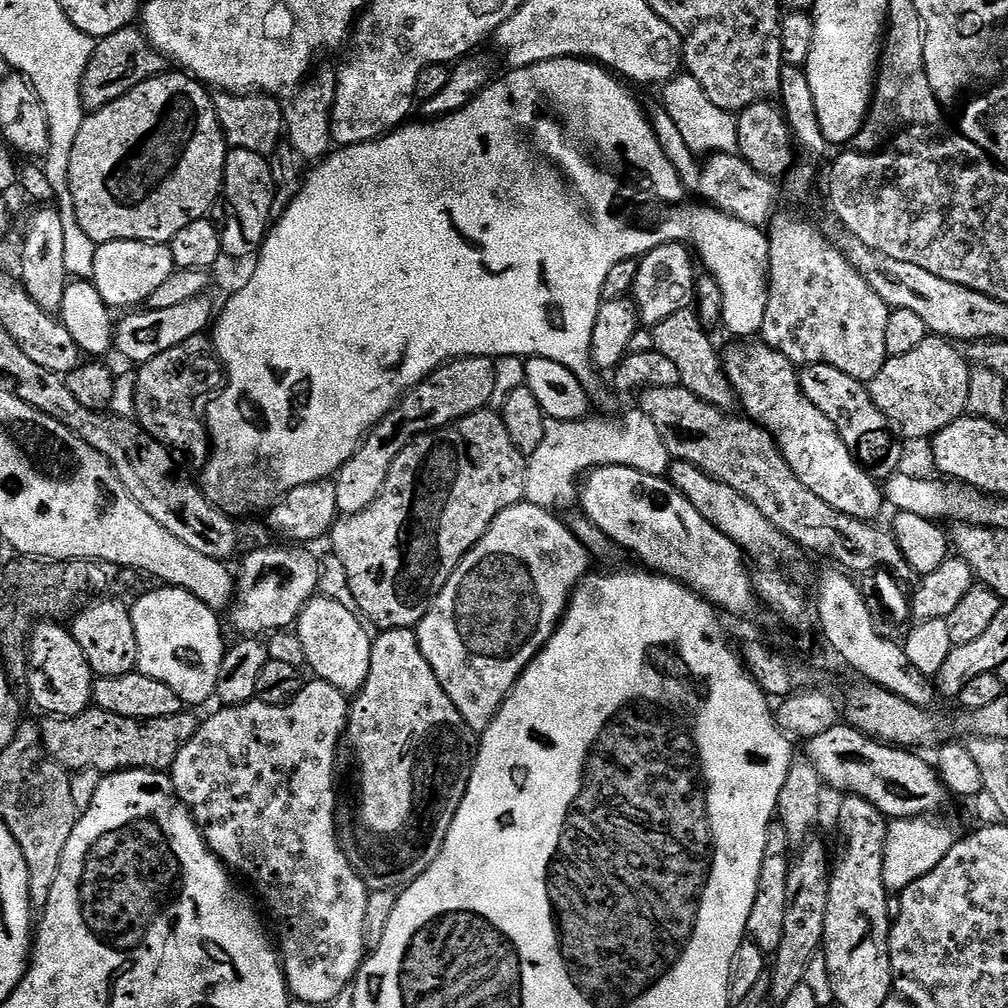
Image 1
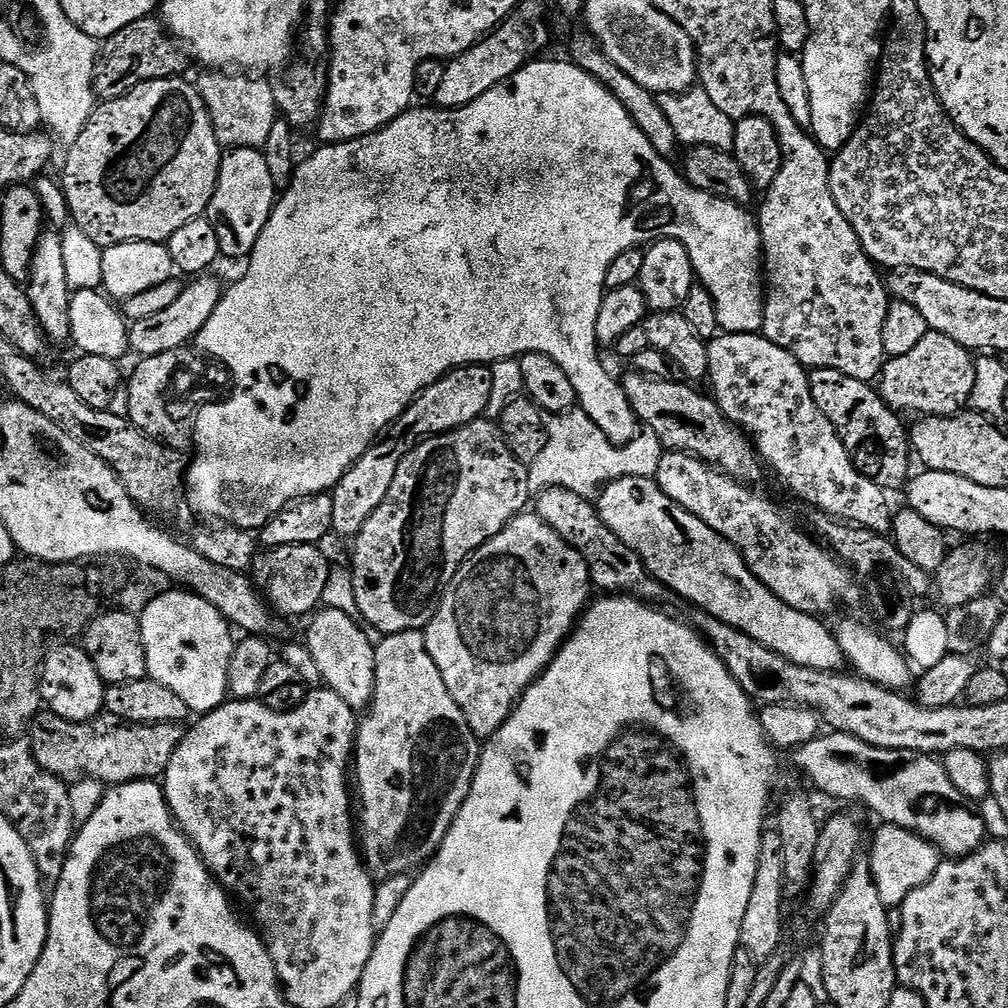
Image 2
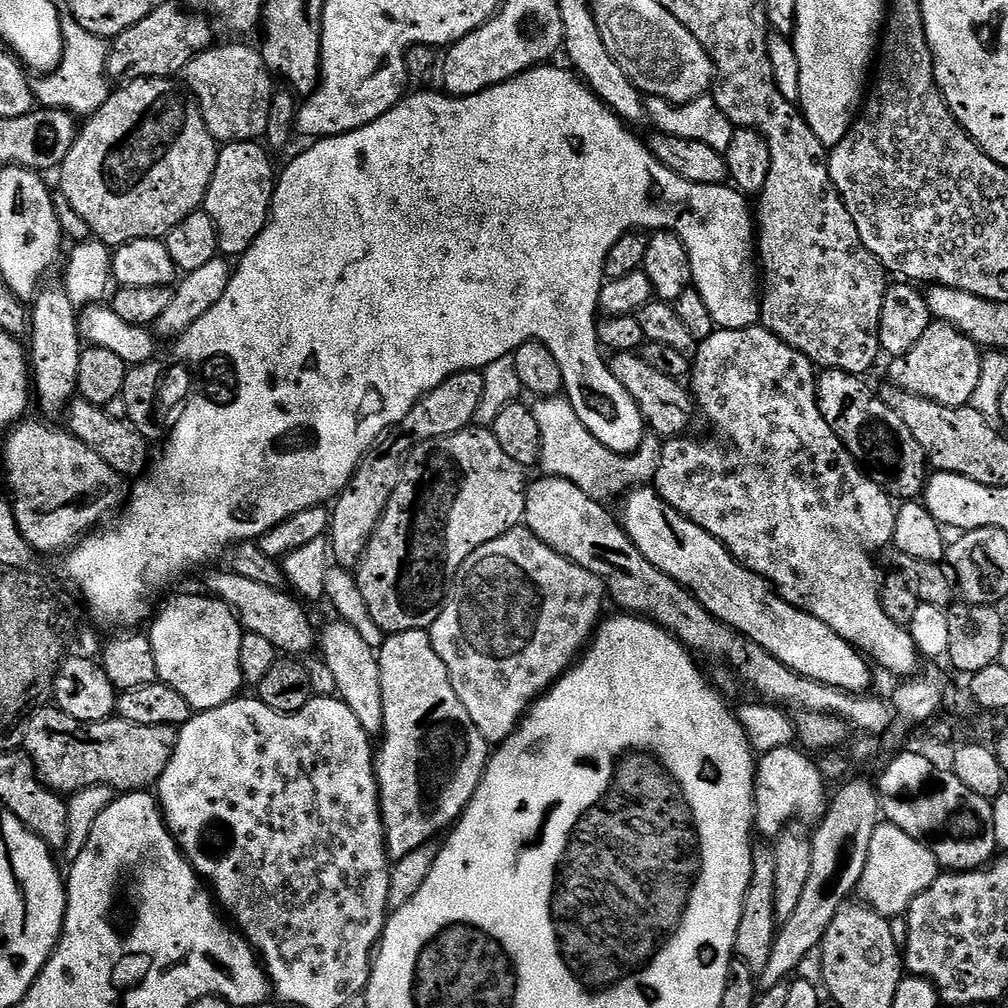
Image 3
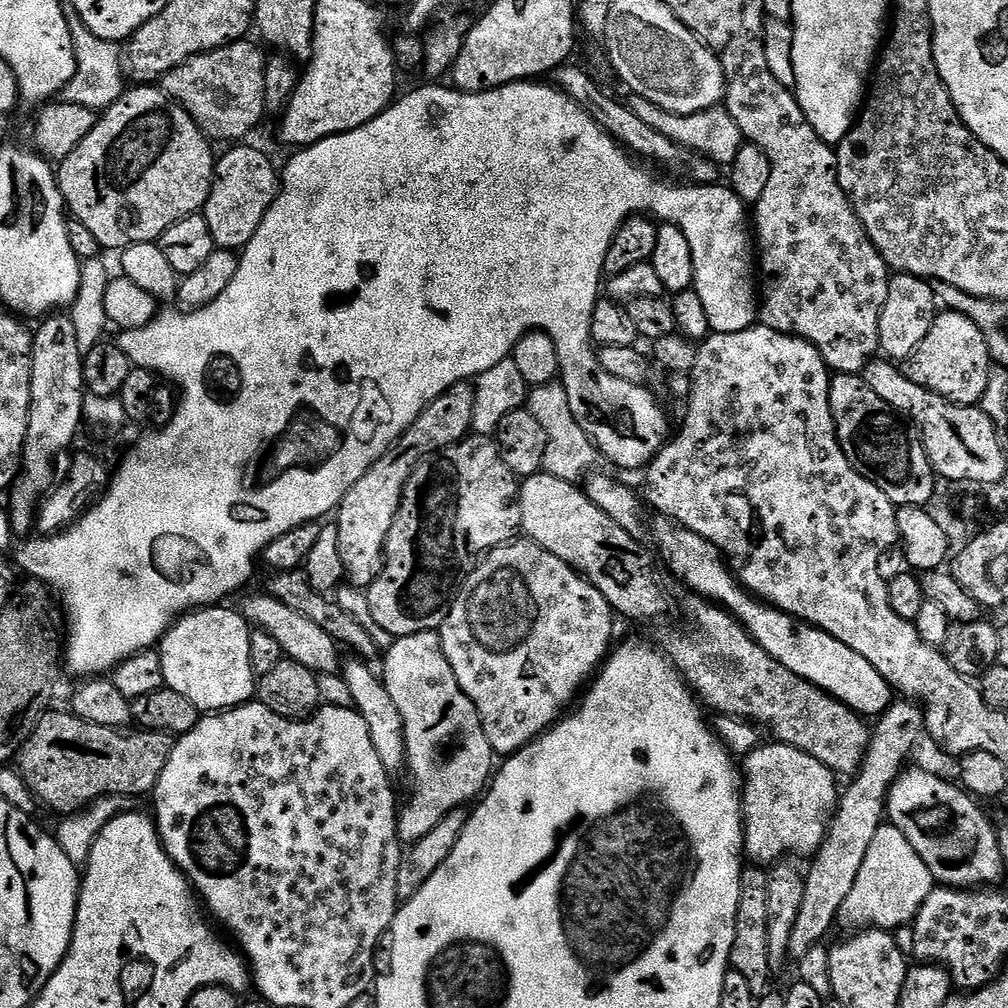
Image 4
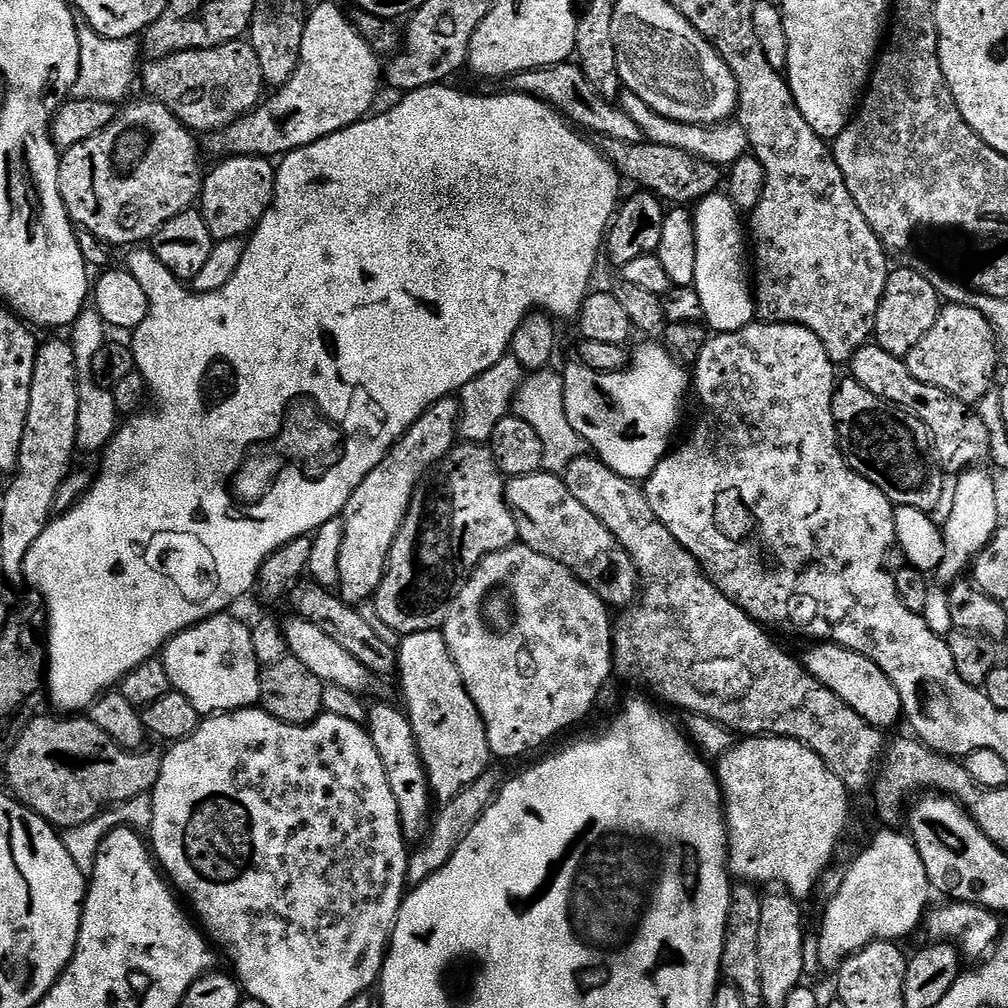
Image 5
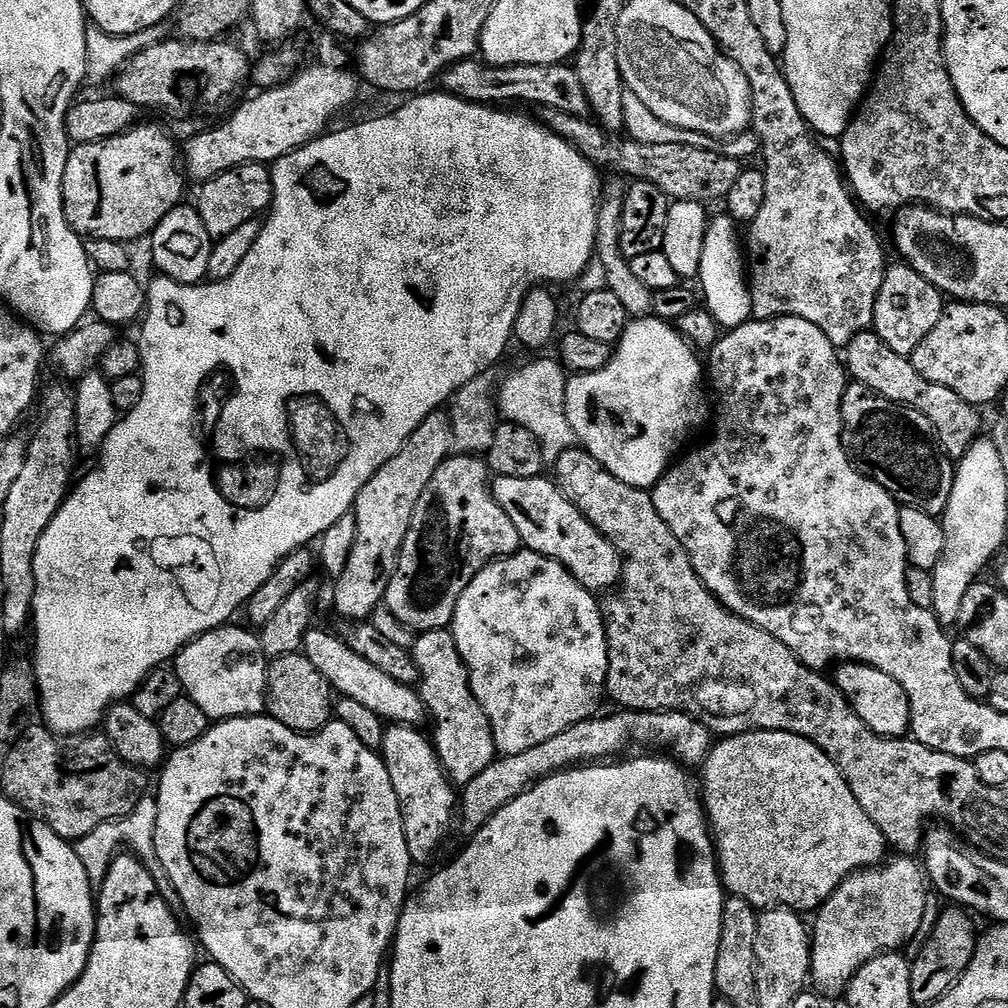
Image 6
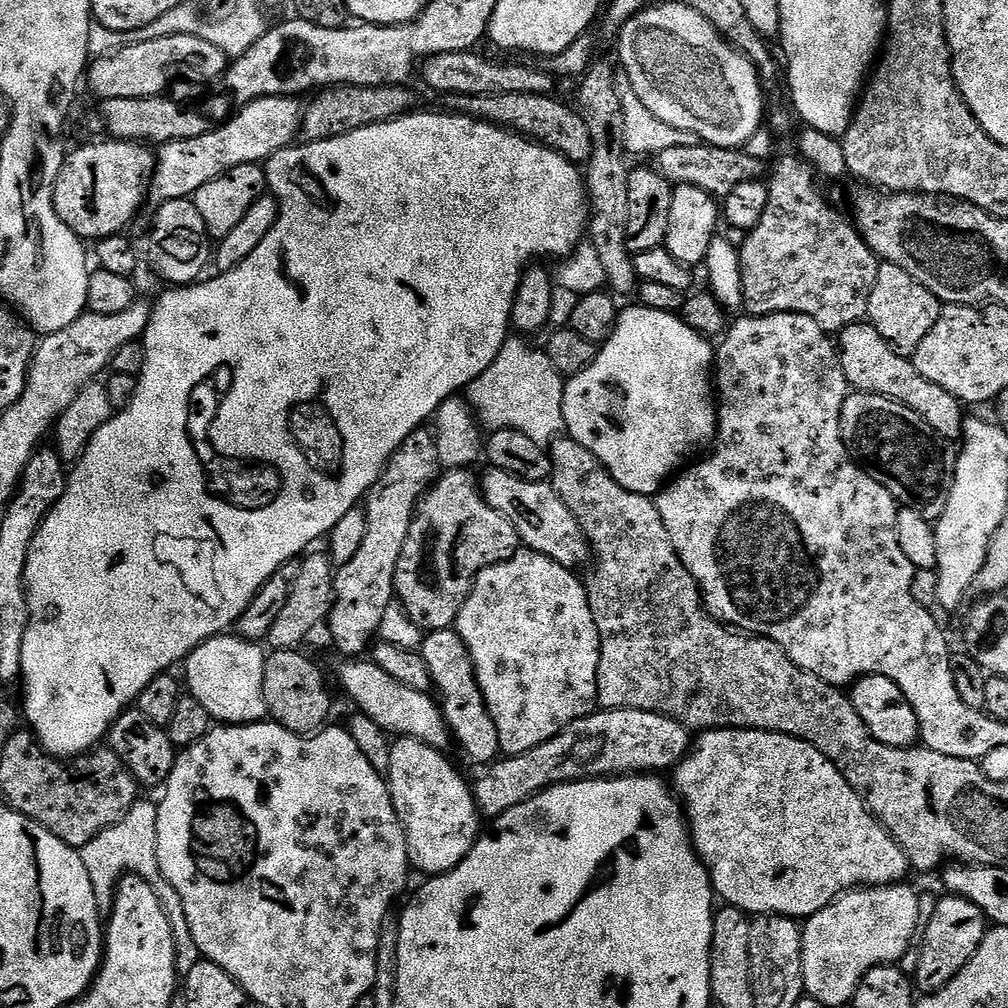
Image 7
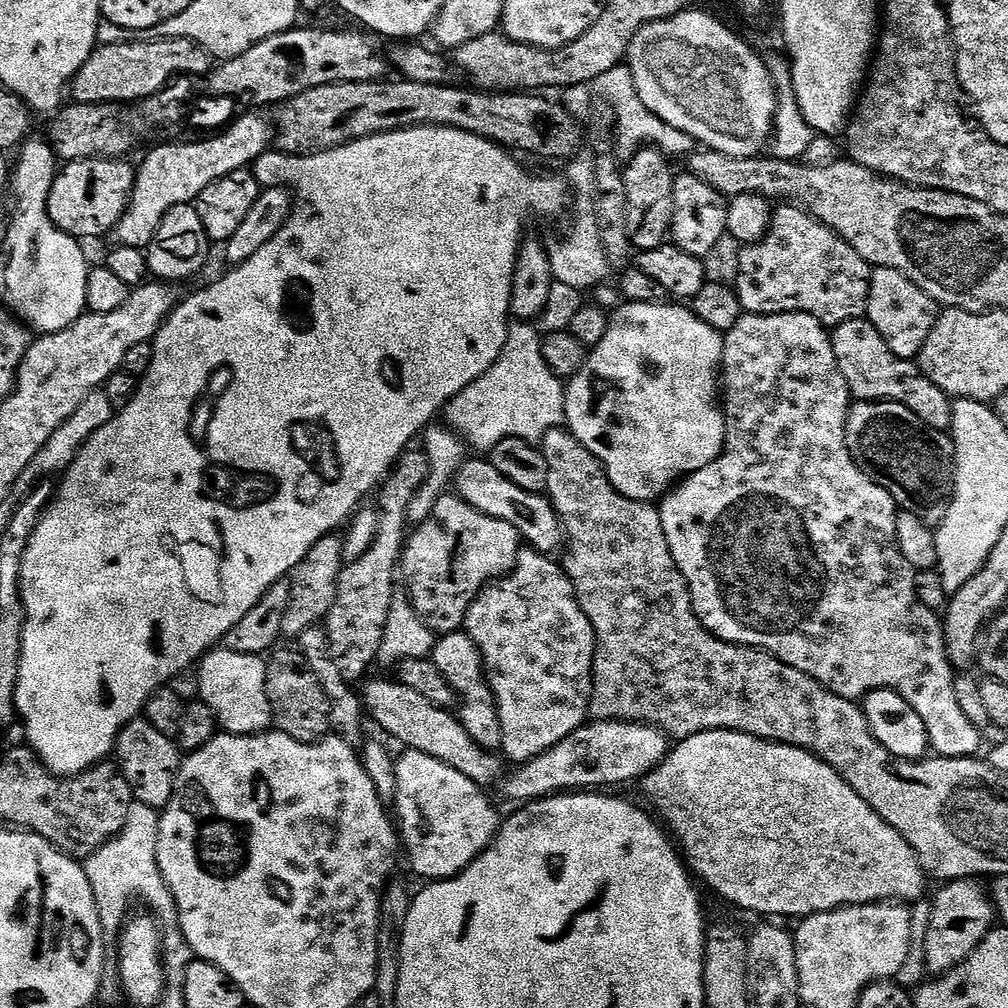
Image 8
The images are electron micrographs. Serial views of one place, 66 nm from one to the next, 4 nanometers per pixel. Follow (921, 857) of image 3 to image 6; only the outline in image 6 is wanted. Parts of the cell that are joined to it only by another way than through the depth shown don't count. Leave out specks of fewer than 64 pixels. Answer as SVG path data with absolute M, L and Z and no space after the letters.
M900 854L895 858L897 860L889 859L879 866L852 873L815 913L816 925L813 923L810 928L810 980L813 985L816 983L817 993L828 998L839 997L866 962L883 952L903 949L912 936L918 934L922 914L926 914L926 898L930 894L926 876L921 865L912 861L915 859L911 855Z

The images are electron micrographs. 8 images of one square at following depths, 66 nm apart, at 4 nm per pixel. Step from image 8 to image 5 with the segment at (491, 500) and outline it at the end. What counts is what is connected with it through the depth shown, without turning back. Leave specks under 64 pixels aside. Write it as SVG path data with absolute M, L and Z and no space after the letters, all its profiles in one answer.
M541 470L529 476L513 476L507 481L504 499L508 501L508 509L514 514L519 543L566 566L566 570L575 574L586 587L594 590L594 594L598 594L598 598L602 598L604 603L613 609L623 610L637 599L640 575L636 573L632 556L622 546L622 542L618 542L618 538L614 538L614 534L610 534L610 530L606 530L606 526L602 526L602 522L598 522L598 518L594 518L594 514L590 514L590 510L586 510L586 506L582 506L578 498L574 498L574 494L570 494L559 475Z

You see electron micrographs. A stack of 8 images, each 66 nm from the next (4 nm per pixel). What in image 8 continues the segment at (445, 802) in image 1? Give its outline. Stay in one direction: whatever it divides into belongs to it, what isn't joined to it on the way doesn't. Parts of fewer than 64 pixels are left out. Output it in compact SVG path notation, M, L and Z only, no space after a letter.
M467 631L445 632L437 639L432 648L431 660L434 666L446 678L446 682L456 692L458 701L458 715L460 725L482 746L487 752L495 753L502 742L502 722L498 718L498 706L492 693L492 687L488 684L488 676L484 672L484 659L478 650L478 646Z

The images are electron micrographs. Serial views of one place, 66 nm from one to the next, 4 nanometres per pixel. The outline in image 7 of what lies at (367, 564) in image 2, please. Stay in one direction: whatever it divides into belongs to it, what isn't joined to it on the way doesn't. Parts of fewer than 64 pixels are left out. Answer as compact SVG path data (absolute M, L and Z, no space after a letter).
M468 470L445 471L425 492L418 511L413 515L410 534L406 534L406 542L398 558L395 599L410 622L417 624L425 633L453 627L466 598L472 593L478 574L498 562L506 562L522 547L520 535L512 523L484 501L477 477L471 474Z

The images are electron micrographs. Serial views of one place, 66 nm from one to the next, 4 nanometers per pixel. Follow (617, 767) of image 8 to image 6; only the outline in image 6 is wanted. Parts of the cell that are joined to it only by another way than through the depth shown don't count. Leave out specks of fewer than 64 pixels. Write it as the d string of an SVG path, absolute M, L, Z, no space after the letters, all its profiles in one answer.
M616 710L613 716L604 715L578 722L570 726L570 730L562 730L562 734L549 738L547 742L542 742L523 754L497 755L490 766L486 766L486 770L478 774L478 778L470 778L470 782L463 785L458 796L458 824L468 834L474 834L491 816L498 814L502 806L514 802L514 798L528 791L538 781L545 780L555 772L563 772L566 768L587 766L593 762L619 757L616 756L619 752L624 752L635 744L640 750L659 750L685 768L696 770L703 765L704 759L708 757L708 749L714 743L713 733L709 732L708 727L684 712Z

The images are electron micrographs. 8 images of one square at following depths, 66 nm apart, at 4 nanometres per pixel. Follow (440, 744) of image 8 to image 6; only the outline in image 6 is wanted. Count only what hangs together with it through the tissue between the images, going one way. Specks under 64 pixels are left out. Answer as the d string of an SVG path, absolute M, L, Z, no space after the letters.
M319 626L308 629L304 636L302 655L318 669L318 674L330 682L333 693L340 698L354 698L366 710L372 710L378 714L378 718L388 724L407 724L409 726L420 726L425 723L426 713L424 703L419 691L413 685L403 684L395 678L389 678L383 670L377 670L362 654L354 654L350 650L347 639L331 636L323 632Z

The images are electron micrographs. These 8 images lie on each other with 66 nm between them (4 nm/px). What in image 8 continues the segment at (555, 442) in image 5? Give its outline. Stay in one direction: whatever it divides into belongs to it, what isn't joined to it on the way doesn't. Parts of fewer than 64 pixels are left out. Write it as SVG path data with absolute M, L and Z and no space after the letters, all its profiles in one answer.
M532 322L509 323L506 346L494 366L490 366L490 370L486 370L482 378L470 382L470 386L458 393L444 409L442 416L447 426L465 441L469 449L477 448L480 451L477 453L488 454L494 446L498 446L498 442L506 438L522 438L526 442L539 445L551 428L561 427L565 423L566 384L561 377L554 374L554 370L550 370L550 366L546 366L546 358L542 358L540 353L542 332L536 326Z

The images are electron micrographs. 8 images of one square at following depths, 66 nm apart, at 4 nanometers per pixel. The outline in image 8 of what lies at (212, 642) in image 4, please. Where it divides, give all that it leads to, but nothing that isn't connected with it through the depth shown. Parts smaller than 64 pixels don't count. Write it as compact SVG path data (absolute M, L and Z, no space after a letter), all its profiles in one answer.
M220 646L204 653L198 664L199 668L199 699L203 700L206 706L210 706L210 710L214 710L216 723L225 733L254 736L273 727L270 698L266 698L268 665L263 655L255 656Z

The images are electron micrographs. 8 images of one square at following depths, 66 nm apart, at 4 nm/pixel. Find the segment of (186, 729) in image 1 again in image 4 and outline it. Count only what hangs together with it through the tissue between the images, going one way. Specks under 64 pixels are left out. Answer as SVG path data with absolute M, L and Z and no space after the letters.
M48 710L36 721L28 741L18 753L18 771L30 786L32 795L41 805L52 812L60 812L61 817L73 816L82 808L88 807L100 796L131 796L141 798L155 789L162 770L172 753L173 737L164 732L147 730L121 730L110 726L98 726L89 720L73 716L71 711L52 712Z

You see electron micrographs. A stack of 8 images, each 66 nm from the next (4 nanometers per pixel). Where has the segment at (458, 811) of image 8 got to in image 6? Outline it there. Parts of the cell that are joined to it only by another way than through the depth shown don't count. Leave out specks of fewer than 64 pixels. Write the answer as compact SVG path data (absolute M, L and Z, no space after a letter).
M388 724L378 749L386 770L390 770L390 782L394 782L394 794L398 794L402 810L406 846L417 865L426 863L439 850L458 808L457 789L444 773L431 739L420 731L419 727L407 724Z

